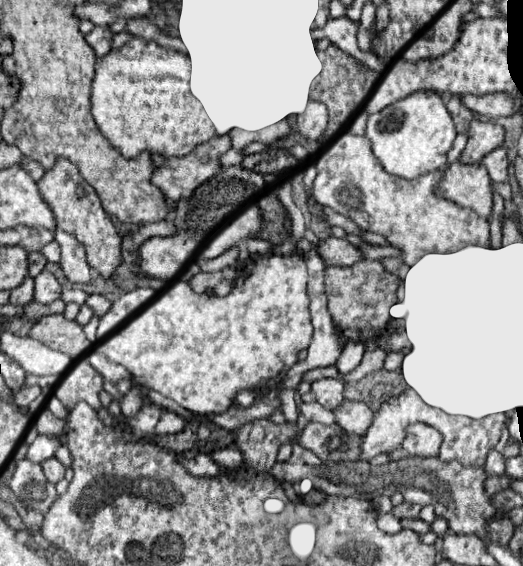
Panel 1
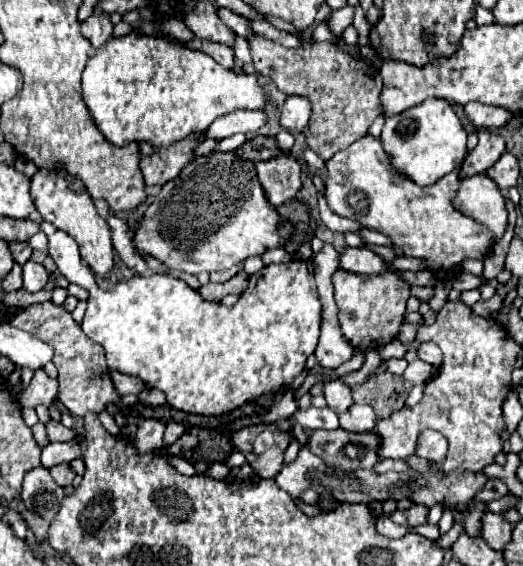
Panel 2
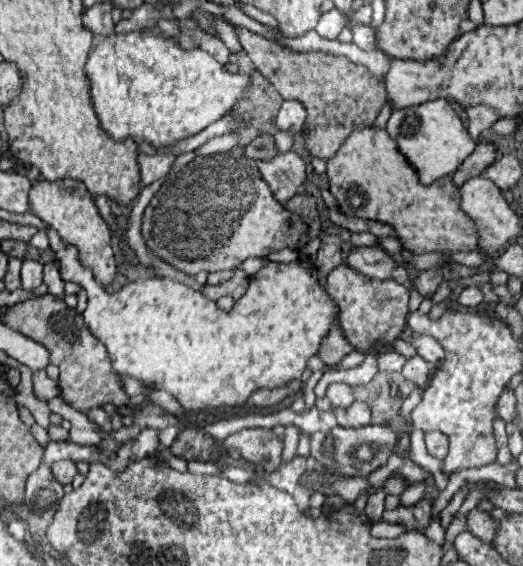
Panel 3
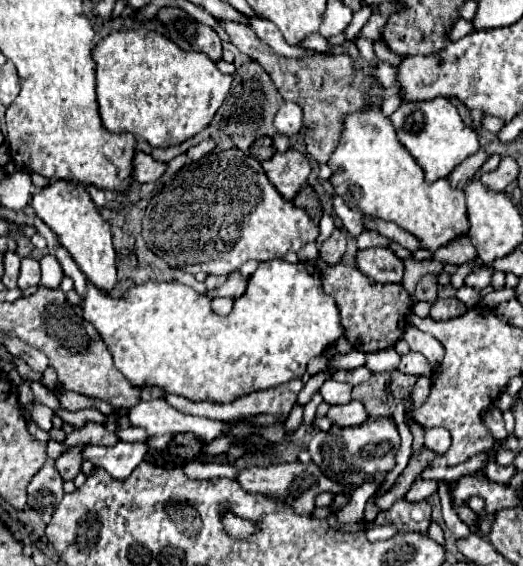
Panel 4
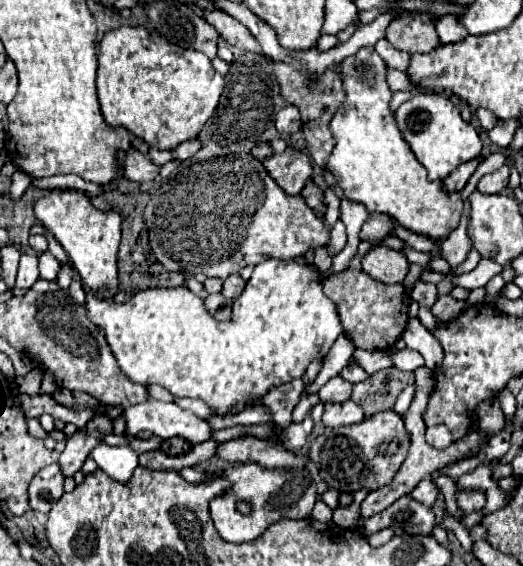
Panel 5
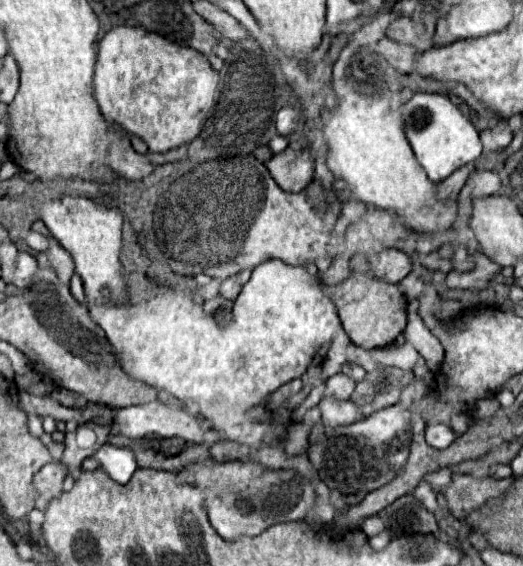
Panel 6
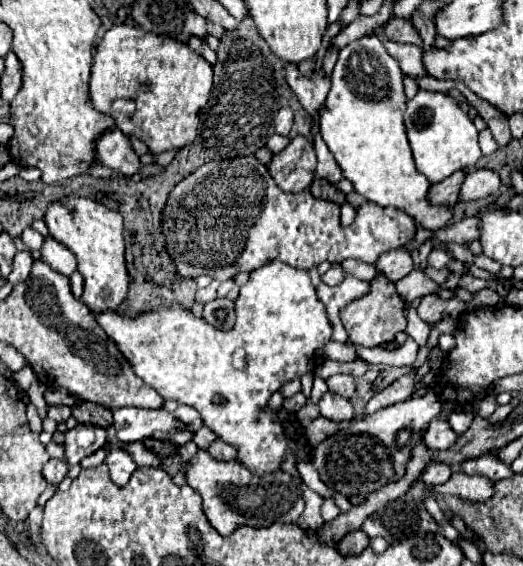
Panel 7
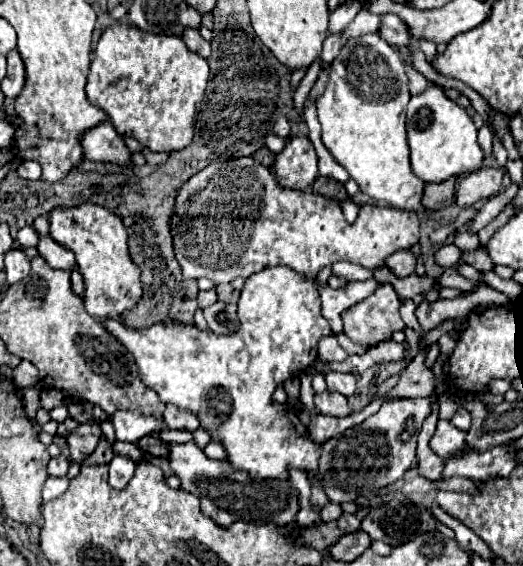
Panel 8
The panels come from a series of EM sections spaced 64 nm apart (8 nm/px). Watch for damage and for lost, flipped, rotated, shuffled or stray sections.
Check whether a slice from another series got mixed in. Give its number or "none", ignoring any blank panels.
none

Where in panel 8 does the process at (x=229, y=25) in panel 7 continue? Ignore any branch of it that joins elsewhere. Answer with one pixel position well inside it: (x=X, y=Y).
(x=202, y=0)

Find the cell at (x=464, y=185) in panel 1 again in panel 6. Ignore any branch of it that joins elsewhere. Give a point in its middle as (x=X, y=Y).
(x=505, y=236)

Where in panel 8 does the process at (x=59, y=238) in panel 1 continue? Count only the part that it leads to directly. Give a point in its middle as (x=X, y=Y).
(x=229, y=381)

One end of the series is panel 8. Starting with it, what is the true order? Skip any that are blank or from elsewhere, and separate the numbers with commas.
8, 7, 6, 5, 4, 3, 2, 1

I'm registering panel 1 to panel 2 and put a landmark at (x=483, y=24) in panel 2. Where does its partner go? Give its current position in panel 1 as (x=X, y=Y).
(x=475, y=17)

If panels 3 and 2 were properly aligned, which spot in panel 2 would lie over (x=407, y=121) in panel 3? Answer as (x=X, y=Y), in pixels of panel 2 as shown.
(x=407, y=121)

